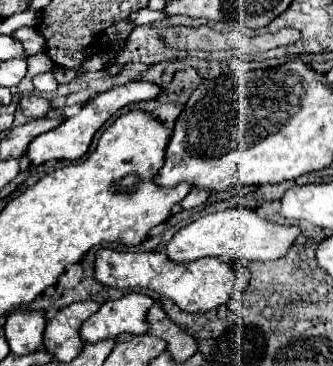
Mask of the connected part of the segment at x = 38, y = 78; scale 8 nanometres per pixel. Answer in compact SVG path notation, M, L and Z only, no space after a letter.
M52 72L36 74L32 82L34 82L34 88L36 88L36 90L40 90L40 92L52 92L52 90L56 90L56 88L58 88L58 82L54 80Z

